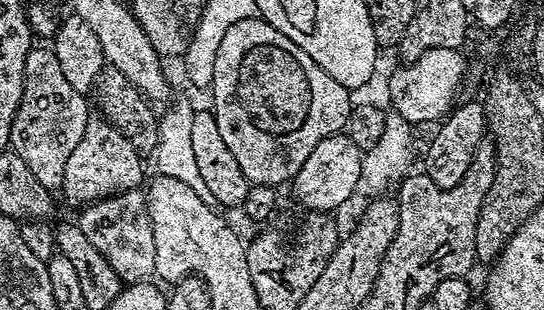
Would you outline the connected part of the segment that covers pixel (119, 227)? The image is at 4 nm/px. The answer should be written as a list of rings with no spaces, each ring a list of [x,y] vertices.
[[[143,190],[123,191],[97,203],[89,203],[79,212],[78,225],[86,233],[90,245],[110,261],[110,269],[118,273],[121,284],[143,283],[155,272],[154,229],[148,201]]]

